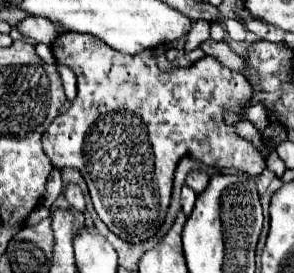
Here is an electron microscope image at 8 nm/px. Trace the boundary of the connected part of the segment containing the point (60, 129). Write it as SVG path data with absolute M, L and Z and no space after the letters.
M65 31L61 33L53 45L53 57L57 63L61 65L67 65L75 77L77 77L77 97L75 101L71 103L71 107L67 109L67 113L59 115L53 119L53 123L45 129L43 133L43 151L47 153L47 157L51 159L51 163L55 165L55 169L63 169L63 167L79 167L81 175L85 177L87 181L87 187L89 187L89 193L91 193L91 199L93 199L93 205L95 205L95 211L97 215L101 217L101 221L109 227L111 233L115 233L117 237L121 237L123 241L127 243L143 243L143 241L149 241L151 237L157 235L159 227L163 225L165 221L165 213L169 209L169 203L171 203L171 191L173 191L173 173L175 173L175 167L179 163L181 157L185 155L193 155L195 159L203 161L205 165L211 165L211 167L217 167L217 169L241 169L245 173L249 173L251 177L257 177L261 175L261 171L265 169L265 159L261 157L261 153L249 143L249 141L243 141L235 135L235 127L229 127L223 119L223 109L229 109L233 113L241 113L239 111L239 105L243 101L247 101L251 97L251 85L247 83L247 79L241 75L241 73L235 73L227 67L223 67L219 61L215 61L215 57L203 57L199 59L193 67L187 67L187 69L173 69L173 71L167 71L167 73L161 73L159 67L157 67L157 61L153 57L153 51L147 49L143 53L137 53L137 55L125 55L125 53L119 53L115 49L109 49L101 39L93 37L93 35L83 35L83 33L71 33L71 31Z

